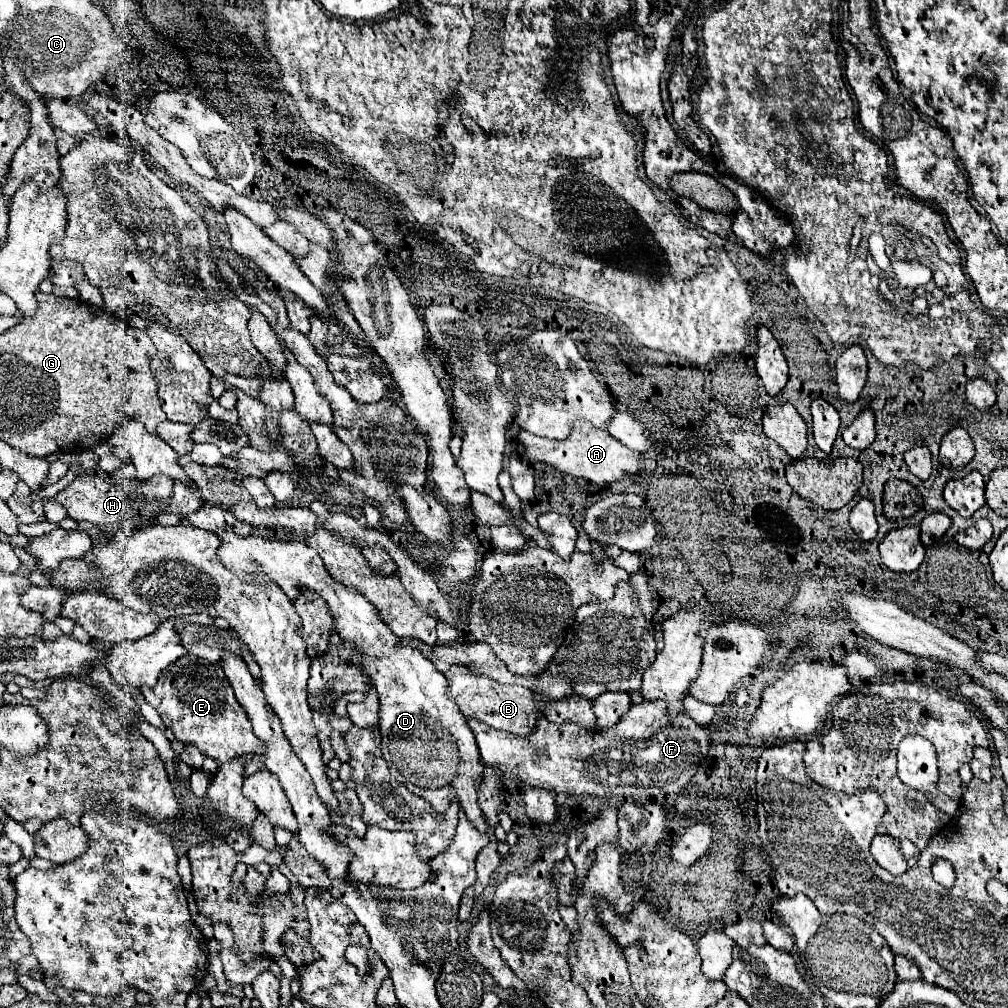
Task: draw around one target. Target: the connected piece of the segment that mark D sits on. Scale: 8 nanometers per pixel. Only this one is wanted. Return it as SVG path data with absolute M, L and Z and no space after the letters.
M232 530L219 531L217 535L222 542L218 548L218 560L240 580L252 582L256 580L256 574L262 572L270 582L278 584L290 600L300 594L300 586L312 588L326 600L336 632L360 652L362 670L371 678L378 692L382 754L394 774L400 770L402 774L404 770L410 770L412 774L414 770L414 780L410 776L406 782L408 790L426 798L438 812L446 810L450 800L456 796L470 822L488 834L490 828L484 824L482 810L478 810L476 802L478 778L484 766L480 764L480 752L466 716L446 696L446 676L438 672L428 658L418 654L418 650L398 646L398 638L378 618L374 606L350 586L336 582L322 566L318 552L306 546L306 542L262 536L242 538Z

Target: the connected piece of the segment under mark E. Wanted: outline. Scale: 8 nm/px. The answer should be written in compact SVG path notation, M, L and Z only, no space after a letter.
M182 656L162 670L154 688L142 688L142 696L158 710L164 726L174 732L176 740L196 746L204 756L218 764L250 752L260 754L260 742L252 732L246 712L236 702L220 664L192 666L190 656Z

